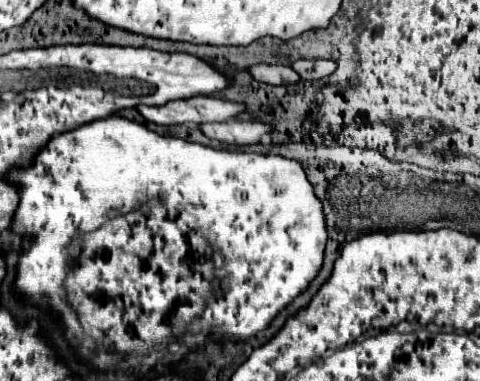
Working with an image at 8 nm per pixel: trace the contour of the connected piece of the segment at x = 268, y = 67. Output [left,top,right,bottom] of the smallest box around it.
[248,64,300,84]

